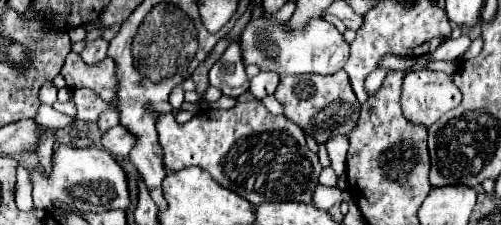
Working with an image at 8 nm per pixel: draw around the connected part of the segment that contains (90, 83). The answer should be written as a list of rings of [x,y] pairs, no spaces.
[[[71,51],[65,59],[61,73],[69,89],[89,87],[107,103],[113,103],[117,99],[119,77],[117,77],[117,65],[113,63],[111,57],[105,57],[97,65],[87,65],[85,61],[81,61],[81,55]]]

